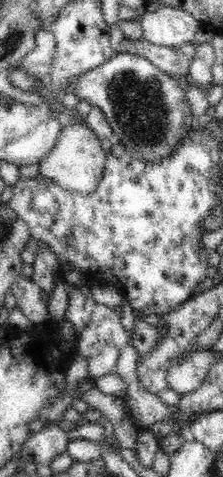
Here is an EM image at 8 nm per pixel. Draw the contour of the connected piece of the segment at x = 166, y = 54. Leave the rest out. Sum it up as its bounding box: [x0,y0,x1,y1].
[110,24,195,81]

